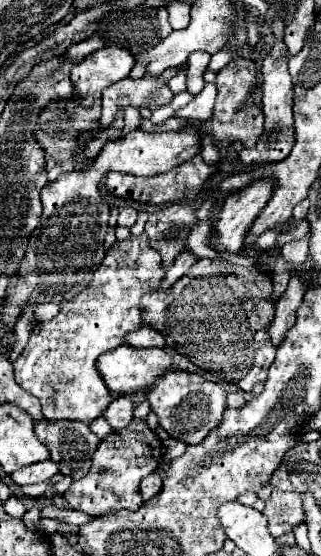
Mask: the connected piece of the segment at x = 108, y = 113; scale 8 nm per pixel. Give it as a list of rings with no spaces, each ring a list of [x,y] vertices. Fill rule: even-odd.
[[[142,77],[142,79],[122,79],[114,85],[110,85],[102,93],[102,117],[100,125],[108,127],[114,119],[114,113],[118,107],[148,107],[156,109],[172,99],[172,91],[166,83],[160,81],[160,77]]]

